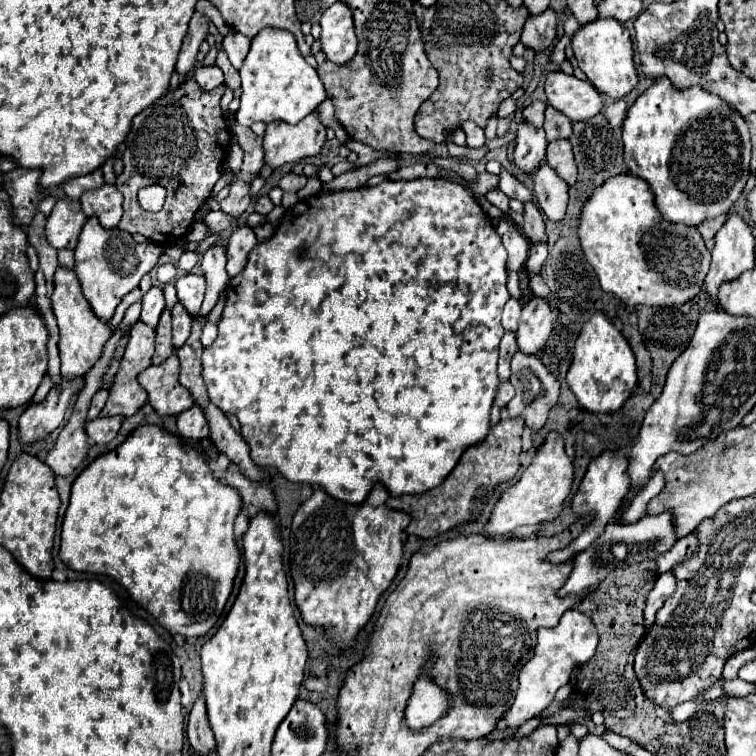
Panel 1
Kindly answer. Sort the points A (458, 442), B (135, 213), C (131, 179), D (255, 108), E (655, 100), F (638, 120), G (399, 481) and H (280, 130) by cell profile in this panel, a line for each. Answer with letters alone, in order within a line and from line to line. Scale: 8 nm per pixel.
A G
B C
D
E F
H

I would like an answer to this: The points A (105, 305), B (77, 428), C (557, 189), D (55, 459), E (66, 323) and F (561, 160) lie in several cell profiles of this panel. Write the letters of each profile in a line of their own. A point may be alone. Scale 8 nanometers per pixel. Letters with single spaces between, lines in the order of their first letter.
A
B D
C
E
F

